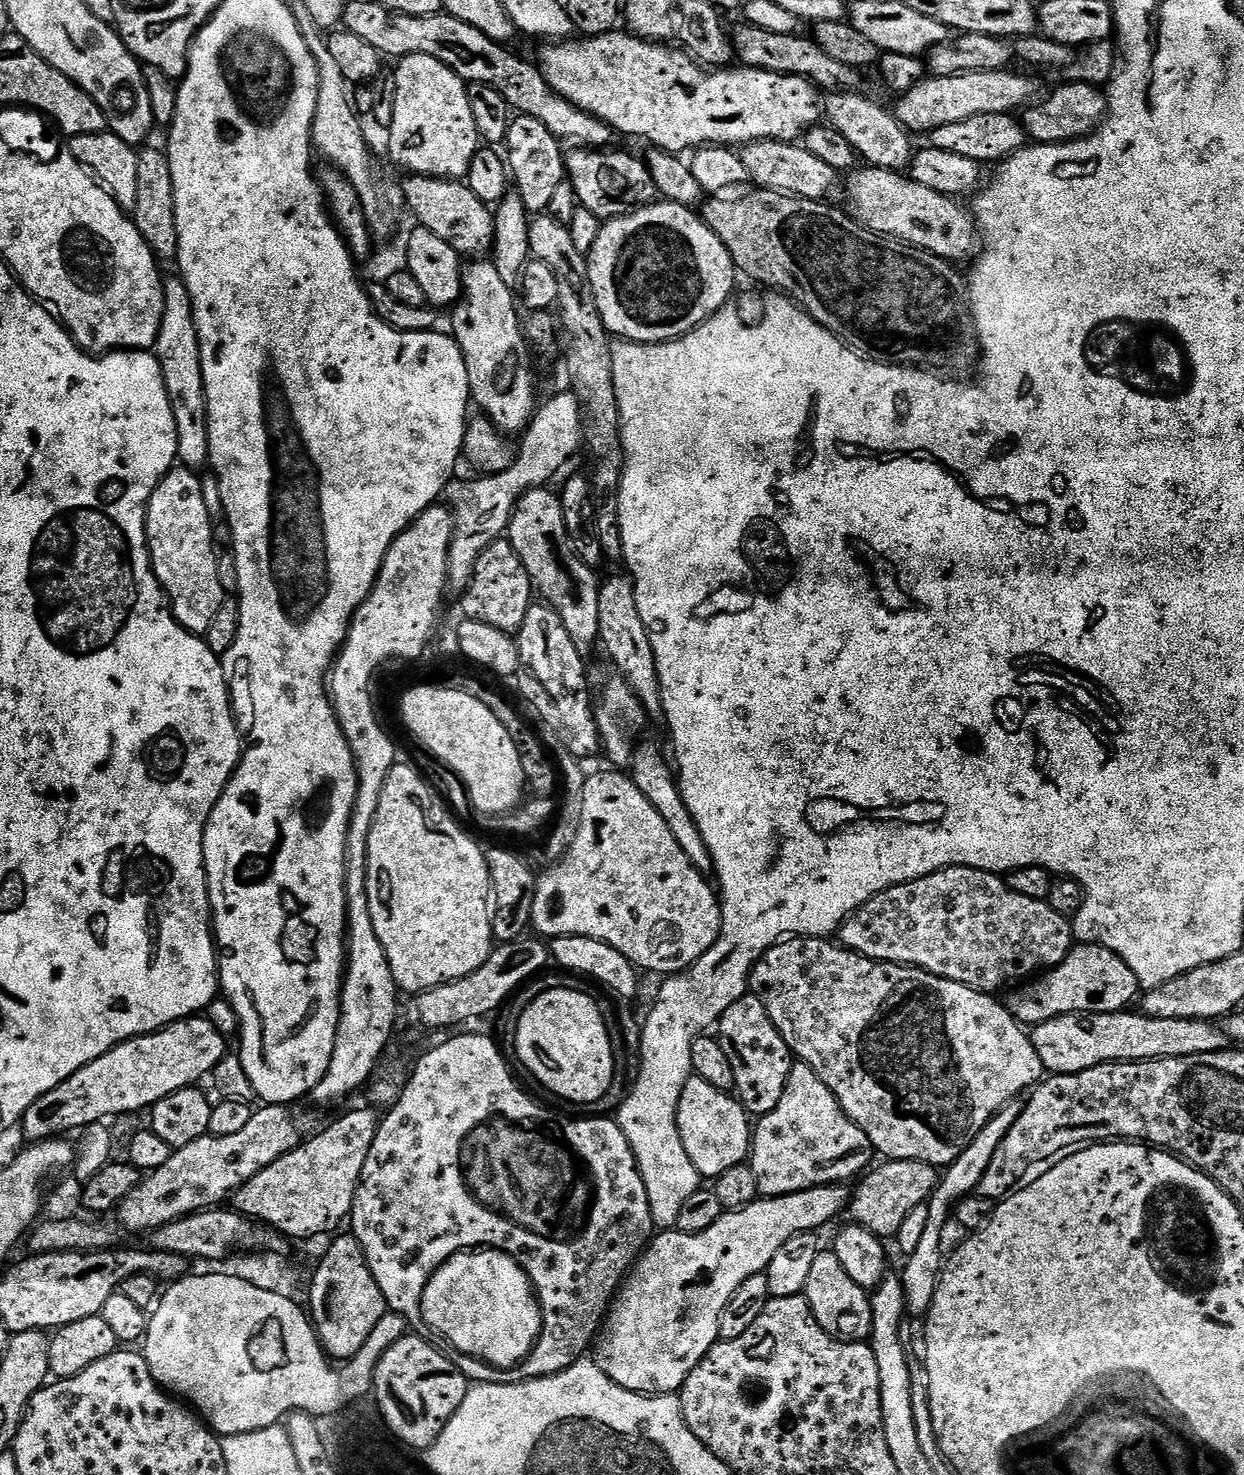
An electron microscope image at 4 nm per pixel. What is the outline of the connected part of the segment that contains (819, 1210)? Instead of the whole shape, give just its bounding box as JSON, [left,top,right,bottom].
[594,1183,850,1393]

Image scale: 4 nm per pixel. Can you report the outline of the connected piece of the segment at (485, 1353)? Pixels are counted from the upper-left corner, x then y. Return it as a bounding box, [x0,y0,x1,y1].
[418,1246,538,1376]

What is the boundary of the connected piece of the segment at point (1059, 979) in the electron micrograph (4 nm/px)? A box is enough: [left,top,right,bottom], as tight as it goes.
[1006,942,1141,1026]

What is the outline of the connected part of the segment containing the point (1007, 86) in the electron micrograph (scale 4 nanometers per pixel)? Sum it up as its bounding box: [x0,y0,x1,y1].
[894,70,1041,134]

